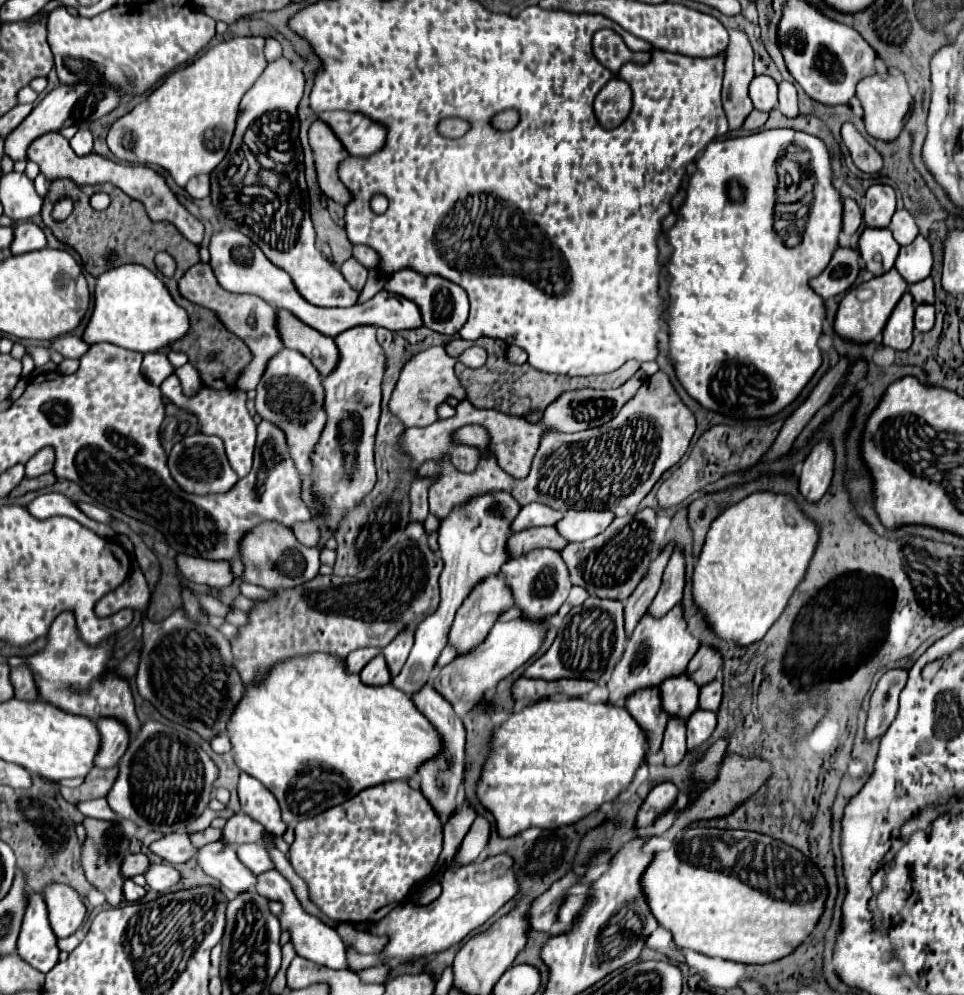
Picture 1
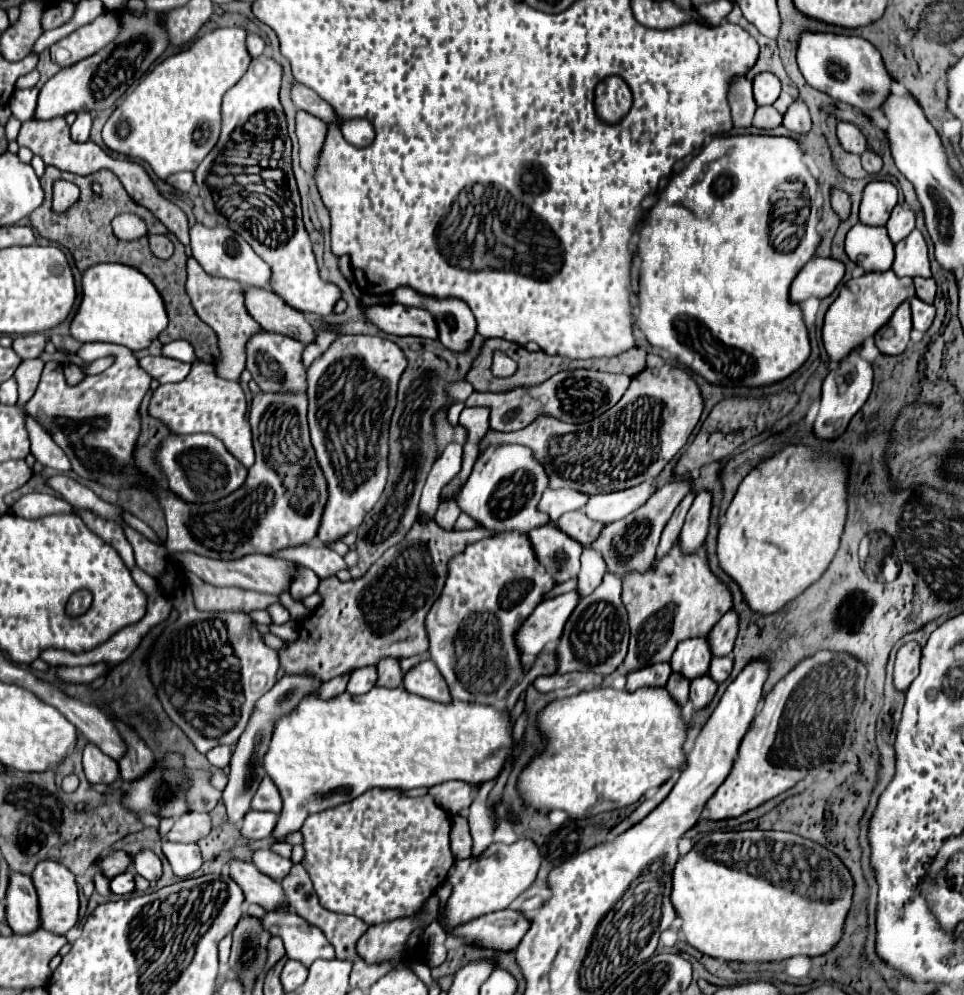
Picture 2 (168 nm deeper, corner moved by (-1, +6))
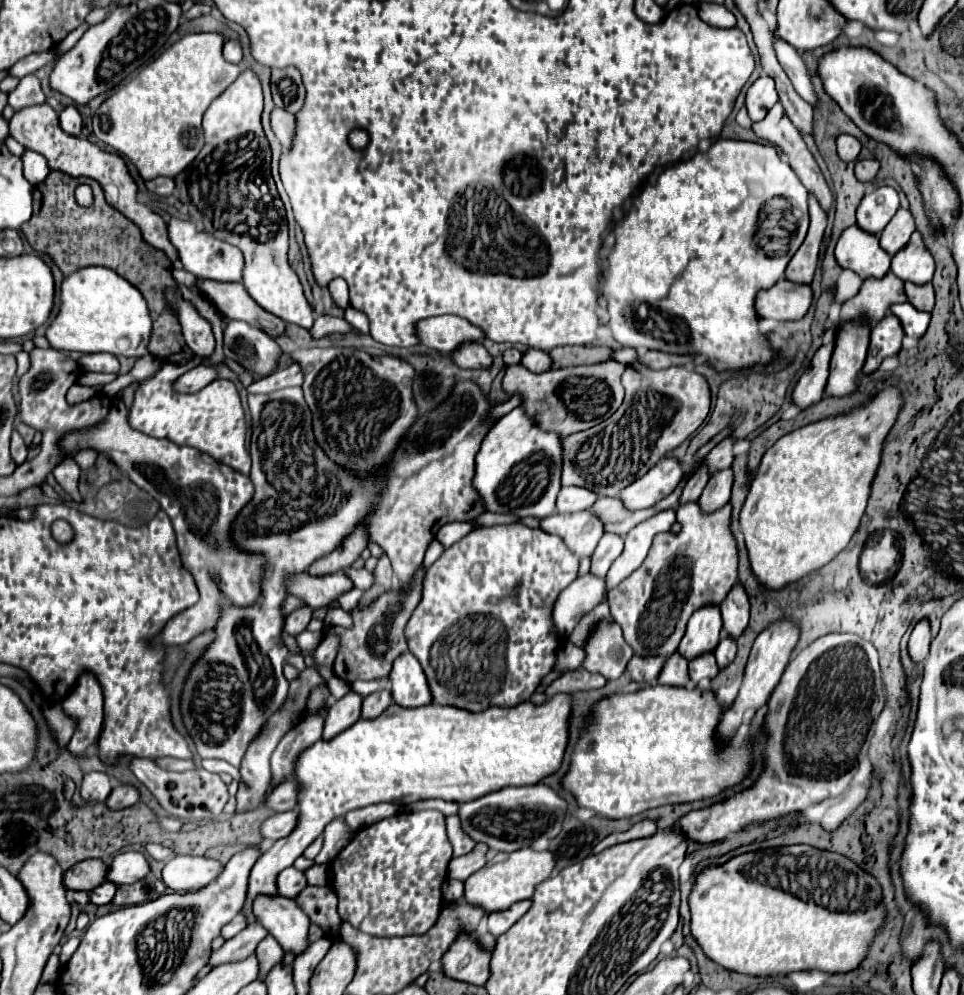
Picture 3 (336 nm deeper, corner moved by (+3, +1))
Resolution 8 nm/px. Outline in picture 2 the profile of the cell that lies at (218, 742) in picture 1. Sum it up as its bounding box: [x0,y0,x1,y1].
[207,745,231,769]

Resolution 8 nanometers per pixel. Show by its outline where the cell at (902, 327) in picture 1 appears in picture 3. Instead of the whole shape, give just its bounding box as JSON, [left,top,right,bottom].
[863,314,903,374]

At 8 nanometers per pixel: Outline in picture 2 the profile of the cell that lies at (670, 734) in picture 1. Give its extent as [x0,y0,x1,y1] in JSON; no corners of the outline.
[665,673,689,707]

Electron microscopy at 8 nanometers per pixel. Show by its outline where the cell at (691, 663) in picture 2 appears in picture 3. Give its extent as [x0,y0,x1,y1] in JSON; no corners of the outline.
[679,606,721,658]

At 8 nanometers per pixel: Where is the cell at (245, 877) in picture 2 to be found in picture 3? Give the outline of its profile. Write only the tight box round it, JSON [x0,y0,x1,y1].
[253,896,309,956]

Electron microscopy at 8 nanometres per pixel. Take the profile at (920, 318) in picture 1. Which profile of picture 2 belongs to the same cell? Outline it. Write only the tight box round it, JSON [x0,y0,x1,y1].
[911,297,935,331]

